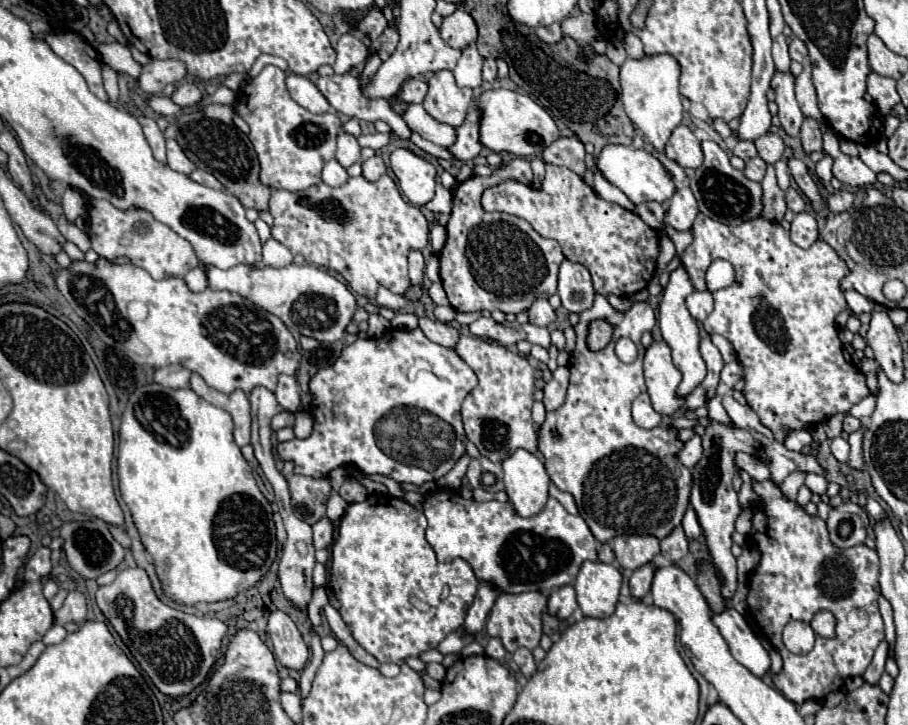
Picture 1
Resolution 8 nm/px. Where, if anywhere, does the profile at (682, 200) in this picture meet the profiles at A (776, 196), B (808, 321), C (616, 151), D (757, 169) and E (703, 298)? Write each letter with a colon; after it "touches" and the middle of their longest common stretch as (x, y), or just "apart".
A: apart
B: touches (694, 220)
C: touches (672, 195)
D: apart
E: apart

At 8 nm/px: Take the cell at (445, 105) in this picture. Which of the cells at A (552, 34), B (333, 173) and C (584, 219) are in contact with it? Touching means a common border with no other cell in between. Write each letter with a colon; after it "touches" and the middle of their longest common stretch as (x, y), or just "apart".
A: apart
B: apart
C: apart

